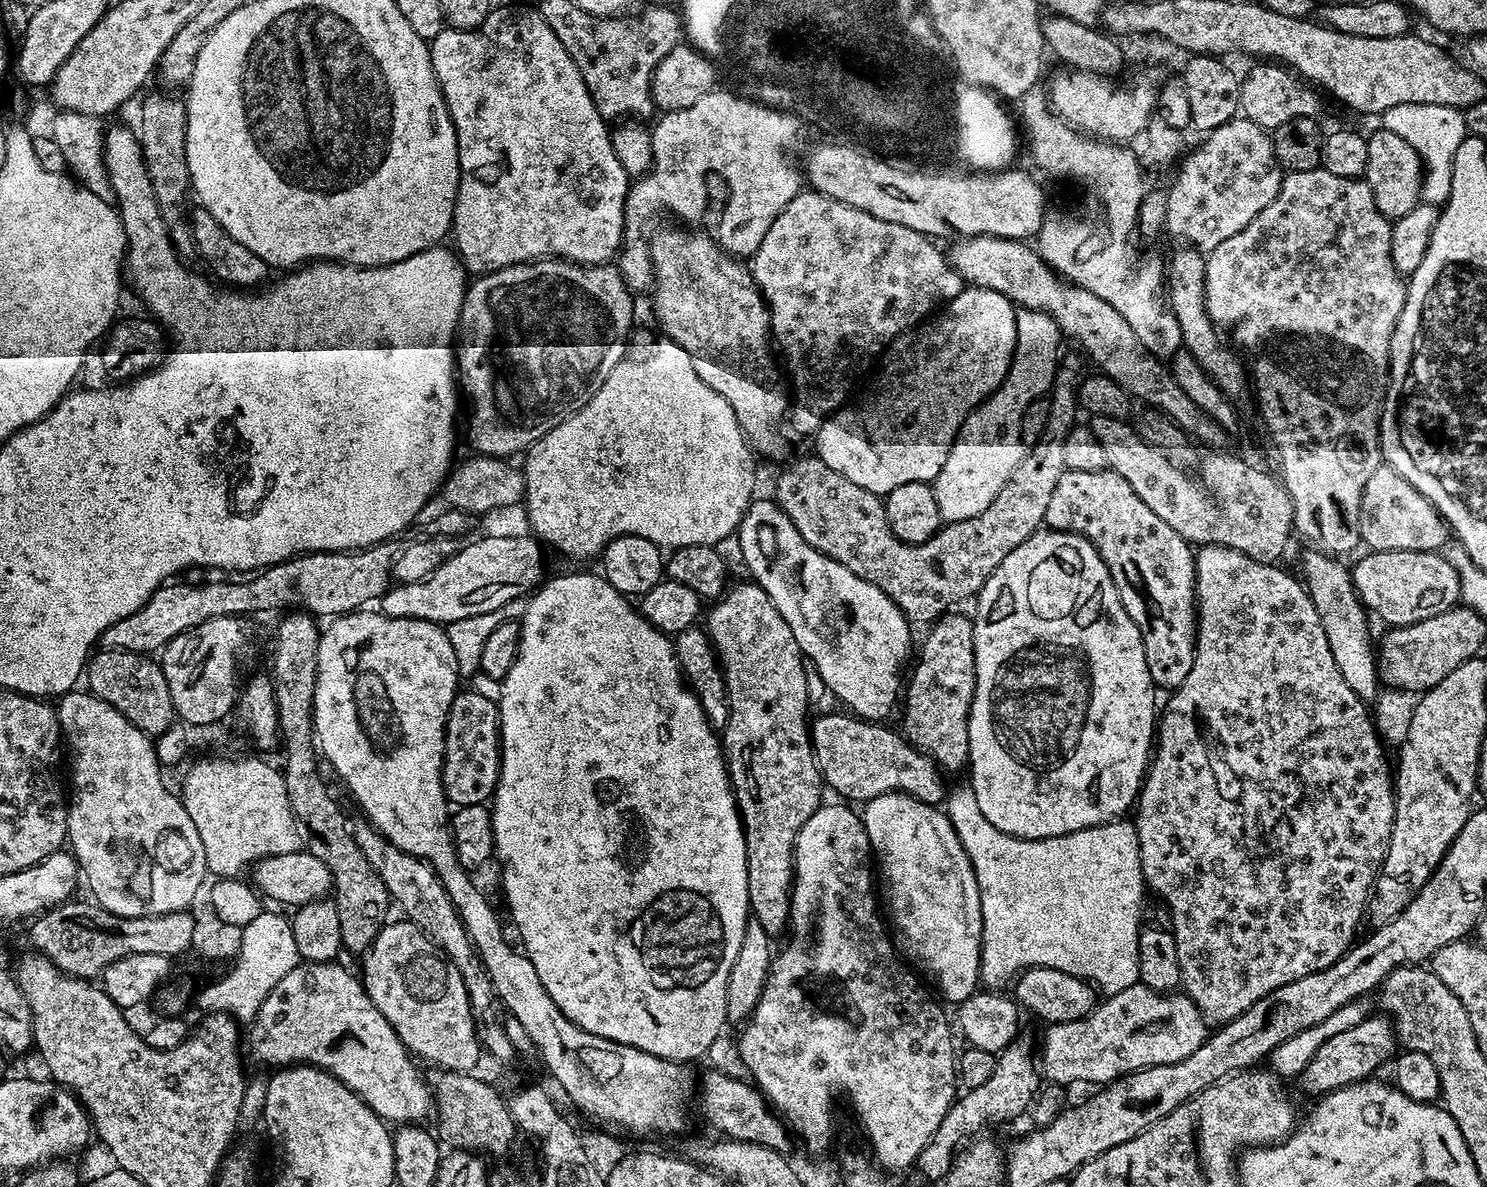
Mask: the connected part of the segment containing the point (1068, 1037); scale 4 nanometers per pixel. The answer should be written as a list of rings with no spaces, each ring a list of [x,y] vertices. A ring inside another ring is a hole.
[[[1137,982],[1134,986],[1126,986],[1126,990],[1118,990],[1118,994],[1101,999],[1090,1014],[1074,1022],[1049,1024],[1043,1030],[1044,1049],[1039,1049],[1038,1060],[1042,1065],[1045,1081],[1065,1086],[1107,1086],[1112,1081],[1129,1076],[1142,1068],[1182,1062],[1182,1058],[1194,1054],[1194,1050],[1202,1046],[1202,1042],[1210,1035],[1210,1024],[1188,995],[1155,992],[1150,986]]]

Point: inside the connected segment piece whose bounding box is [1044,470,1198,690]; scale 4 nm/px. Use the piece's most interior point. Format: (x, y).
(1154, 570)

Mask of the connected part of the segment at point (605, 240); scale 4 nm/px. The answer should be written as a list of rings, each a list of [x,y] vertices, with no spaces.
[[[493,7],[486,22],[474,30],[458,30],[445,27],[430,42],[432,49],[432,65],[437,82],[444,95],[450,118],[454,122],[456,141],[458,142],[458,162],[460,163],[460,185],[456,195],[456,205],[452,215],[451,235],[456,235],[455,251],[460,263],[472,274],[496,272],[511,264],[527,264],[529,260],[559,258],[571,260],[573,264],[606,264],[619,253],[624,239],[624,203],[628,197],[630,178],[626,170],[622,170],[622,162],[618,162],[618,154],[614,154],[614,146],[609,125],[604,117],[598,114],[594,102],[590,98],[590,90],[586,90],[586,82],[582,82],[582,74],[566,54],[566,46],[558,42],[558,34],[546,26],[539,11],[528,8]]]

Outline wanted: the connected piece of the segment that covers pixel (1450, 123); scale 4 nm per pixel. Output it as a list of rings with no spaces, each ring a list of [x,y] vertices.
[[[1407,104],[1394,106],[1382,113],[1382,127],[1398,134],[1402,142],[1410,142],[1425,166],[1424,191],[1422,200],[1425,204],[1443,206],[1450,194],[1450,178],[1454,150],[1464,141],[1466,135],[1466,116],[1461,109],[1450,106],[1430,106],[1429,104]]]

